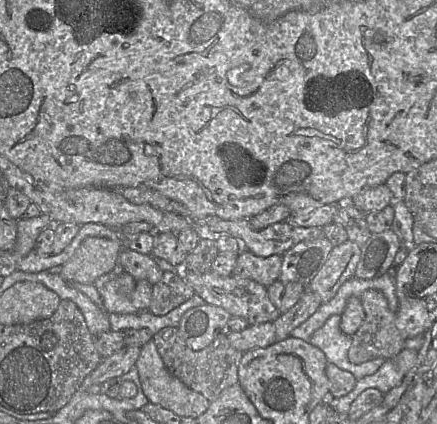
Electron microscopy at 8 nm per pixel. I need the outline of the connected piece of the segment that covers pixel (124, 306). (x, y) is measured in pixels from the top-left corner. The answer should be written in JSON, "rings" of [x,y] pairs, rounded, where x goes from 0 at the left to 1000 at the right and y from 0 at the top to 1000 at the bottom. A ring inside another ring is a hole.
{"rings":[[[268,625],[259,639],[229,651],[213,672],[249,741],[307,741],[320,736],[300,712],[309,667],[311,660]]]}

